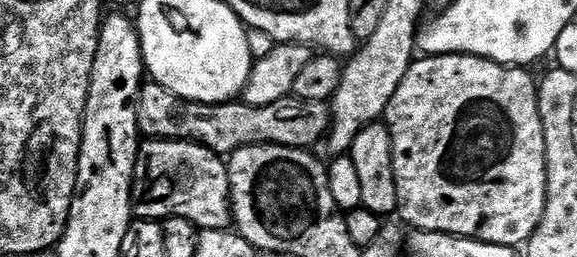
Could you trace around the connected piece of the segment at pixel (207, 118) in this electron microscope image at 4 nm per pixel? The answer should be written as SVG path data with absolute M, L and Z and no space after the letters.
M294 96L285 98L277 104L268 106L248 106L242 100L223 102L220 106L206 106L200 102L187 102L179 104L179 135L175 137L177 142L199 142L207 146L214 154L230 156L236 150L246 146L255 145L279 145L291 146L294 150L315 148L324 141L332 125L332 107L327 102L305 102L302 98Z

